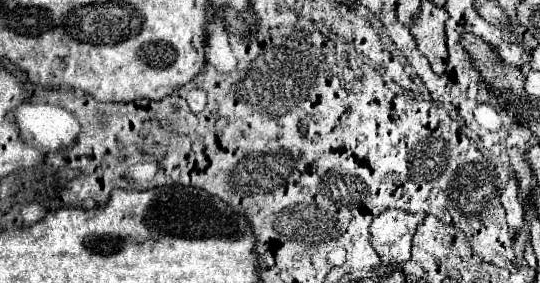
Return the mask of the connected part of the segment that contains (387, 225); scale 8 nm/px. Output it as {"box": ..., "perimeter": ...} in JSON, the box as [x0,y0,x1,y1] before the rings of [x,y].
{"box":[371,210,423,266],"perimeter":[[[385,210],[371,222],[371,246],[379,254],[383,266],[403,264],[411,256],[411,238],[415,226],[423,218],[423,212],[409,214],[403,210]]]}

